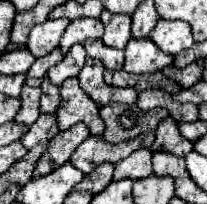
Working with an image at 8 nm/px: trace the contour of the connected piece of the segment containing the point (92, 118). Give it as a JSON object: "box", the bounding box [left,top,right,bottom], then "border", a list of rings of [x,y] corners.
{"box":[57,78,105,134],"border":[[[69,78],[61,84],[61,106],[57,110],[57,122],[61,130],[83,122],[91,134],[101,134],[105,128],[105,122],[99,116],[99,106],[83,92],[83,88],[79,88],[77,78]]]}

